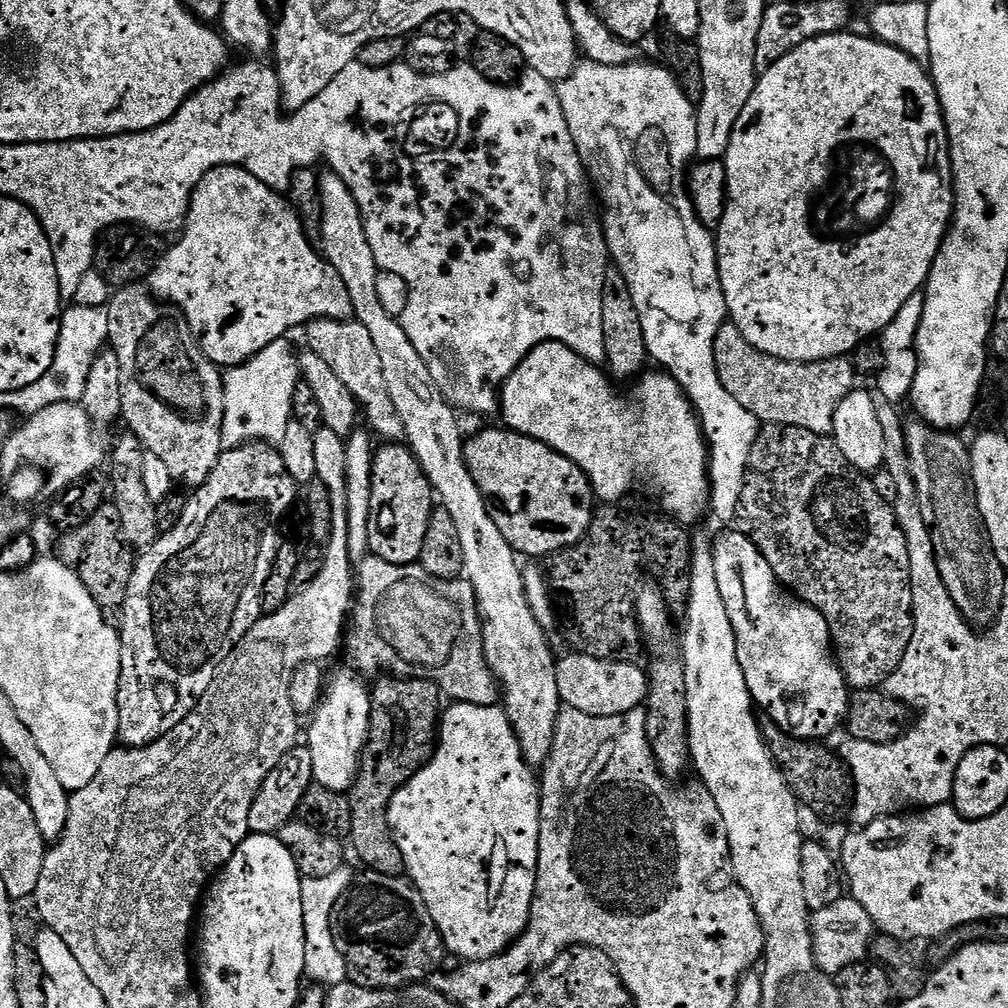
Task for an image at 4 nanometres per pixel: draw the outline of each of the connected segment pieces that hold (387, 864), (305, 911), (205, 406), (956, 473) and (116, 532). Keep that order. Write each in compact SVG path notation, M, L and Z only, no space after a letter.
M388 674L371 685L370 695L372 709L368 719L368 740L360 754L360 768L356 772L356 781L347 793L352 807L350 841L352 840L352 848L356 851L357 858L365 864L365 869L387 876L398 876L405 871L404 859L396 845L396 837L388 829L388 807L397 790L432 759L438 743L442 693L433 680L409 680Z
M345 866L334 870L334 874L326 874L326 878L304 878L300 882L302 886L302 918L306 930L304 971L309 981L320 986L342 984L348 980L346 962L342 958L342 954L338 954L338 946L334 946L332 912L344 891L352 885L354 872L351 872L350 868Z
M128 284L125 288L119 289L119 291L109 299L106 307L109 312L109 334L107 343L110 345L111 351L118 354L118 366L122 370L122 378L120 379L122 406L120 407L120 414L123 423L128 423L127 431L140 439L147 455L162 458L163 464L169 468L172 479L177 485L185 484L188 490L195 490L206 482L206 478L210 478L214 466L220 461L221 452L225 451L222 446L224 377L221 369L217 367L217 365L212 364L210 358L206 358L206 354L196 344L196 340L192 336L192 331L188 328L184 313L181 312L175 304L167 303L153 296L147 287L141 286L140 284Z
M919 418L909 419L904 426L916 501L932 535L938 574L954 606L958 606L969 624L991 626L997 623L1000 611L1006 606L1006 570L994 554L982 510L978 506L976 487L972 481L972 453L969 445L963 444L956 436L959 435L955 431L934 428Z
M105 502L90 519L82 522L82 526L67 529L61 535L64 537L55 552L67 568L74 570L74 574L82 578L82 586L90 590L94 602L98 602L98 606L106 614L119 613L123 609L134 567L134 552L125 542L121 526L122 518L118 518L115 504Z

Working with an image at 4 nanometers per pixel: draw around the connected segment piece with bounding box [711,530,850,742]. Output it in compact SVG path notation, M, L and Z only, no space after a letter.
M724 530L717 540L711 541L712 557L714 558L714 570L718 574L718 590L722 594L722 602L726 602L726 614L730 614L730 626L734 630L734 638L736 639L736 649L738 650L738 662L742 666L742 674L746 678L746 686L750 690L753 701L757 705L764 707L764 712L768 715L767 719L782 731L793 736L795 740L811 740L813 742L823 741L823 736L828 736L836 727L843 725L848 718L848 702L850 699L850 689L844 681L844 672L836 663L834 649L832 646L832 635L828 629L826 618L822 618L822 614L814 606L810 606L805 600L799 600L789 589L780 583L780 579L774 574L774 570L770 570L770 562L766 562L766 558L758 550L758 546L754 546L754 542L749 536L745 536L739 530Z

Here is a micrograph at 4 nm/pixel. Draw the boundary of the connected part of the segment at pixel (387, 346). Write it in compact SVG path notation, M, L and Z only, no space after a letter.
M325 171L320 176L320 197L322 198L322 234L320 235L319 247L322 249L322 255L330 266L334 266L334 270L338 270L338 278L342 278L342 283L346 286L346 291L350 293L350 302L352 303L352 315L357 322L362 326L366 326L366 331L370 334L370 338L374 342L374 347L378 350L378 359L382 362L382 374L386 374L386 390L390 390L390 402L394 402L394 410L398 410L398 418L402 418L402 426L404 427L404 440L407 447L412 449L412 453L418 458L418 462L422 466L422 470L426 474L426 478L430 482L435 499L438 501L439 507L445 508L450 514L450 518L454 518L454 522L458 525L458 538L462 538L462 558L464 559L463 575L474 586L474 594L476 595L476 609L480 611L480 624L484 628L482 630L482 638L484 639L484 657L488 663L488 668L496 676L496 682L500 686L502 693L502 707L504 713L510 718L510 726L514 730L514 734L520 743L520 749L524 755L524 761L533 766L543 765L548 759L552 743L554 742L554 734L556 733L556 720L560 716L561 702L558 694L558 674L556 673L557 657L552 656L552 648L548 645L548 640L544 637L544 628L540 625L540 620L536 617L536 612L532 609L532 604L528 601L528 596L524 593L524 576L520 573L520 568L516 565L518 561L518 553L510 546L510 542L506 542L506 538L502 538L502 530L498 530L498 526L494 526L494 518L490 511L489 501L485 500L484 495L478 490L478 486L474 482L474 478L470 478L470 470L464 461L464 442L465 437L460 436L460 424L456 421L458 416L457 409L449 404L448 399L442 394L442 390L438 386L438 382L434 382L434 374L430 374L430 366L426 366L426 362L422 362L422 354L418 354L418 350L414 350L414 346L410 343L410 338L406 338L406 330L402 330L399 319L397 317L386 314L385 308L382 307L382 301L378 298L378 274L380 269L376 266L374 258L374 250L370 250L370 242L366 238L366 230L364 229L364 219L360 213L358 202L350 190L346 186L346 182L342 182L342 178L338 178L331 172Z

